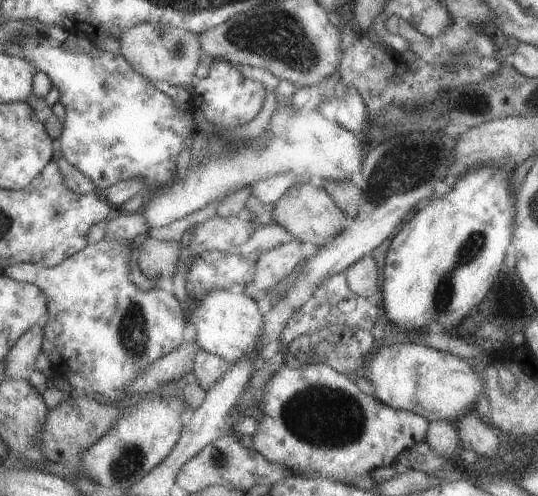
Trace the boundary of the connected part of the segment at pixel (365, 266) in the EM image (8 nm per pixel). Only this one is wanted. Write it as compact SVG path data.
M361 255L344 270L349 291L372 301L373 295L379 295L380 279L375 276L377 265L372 255Z

